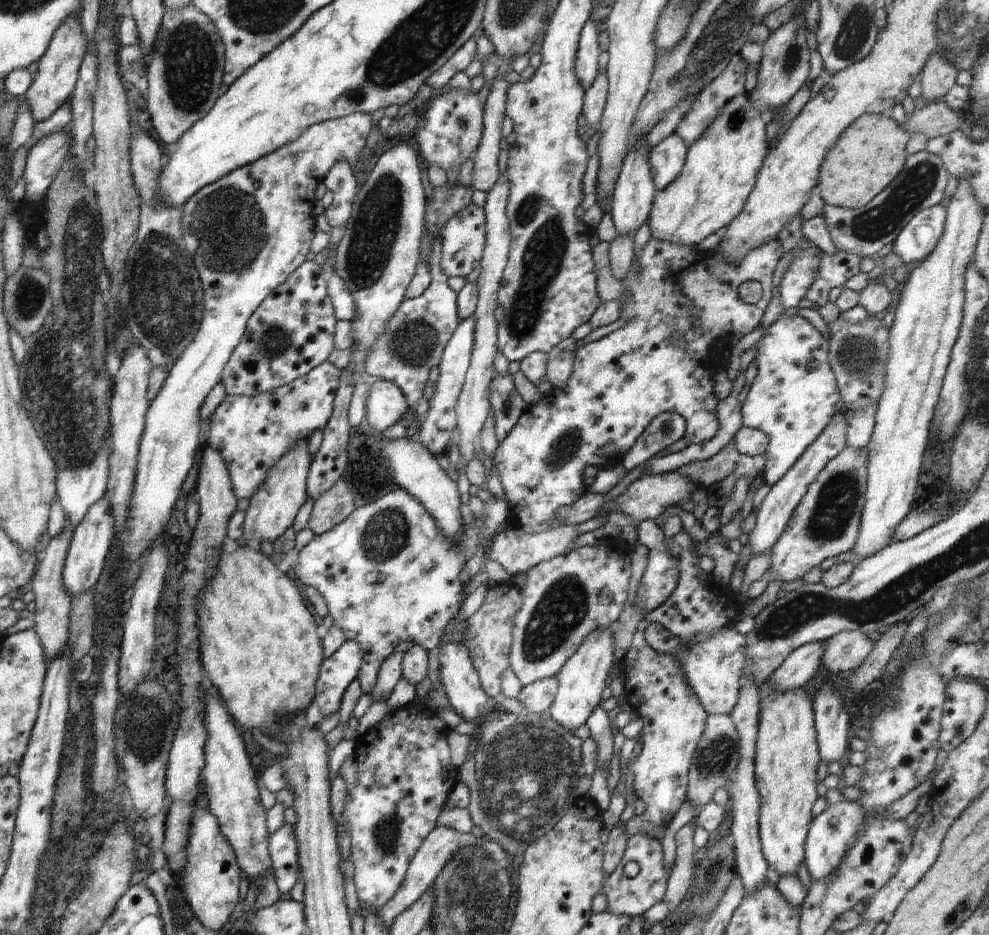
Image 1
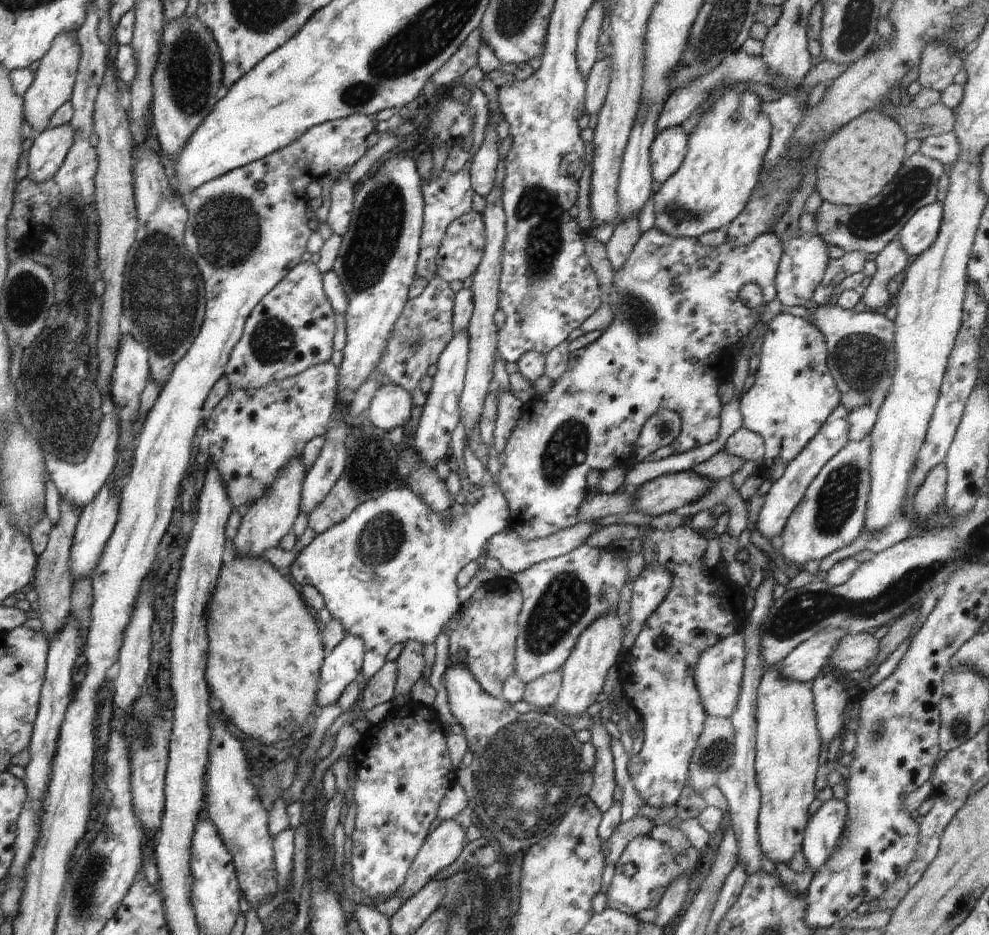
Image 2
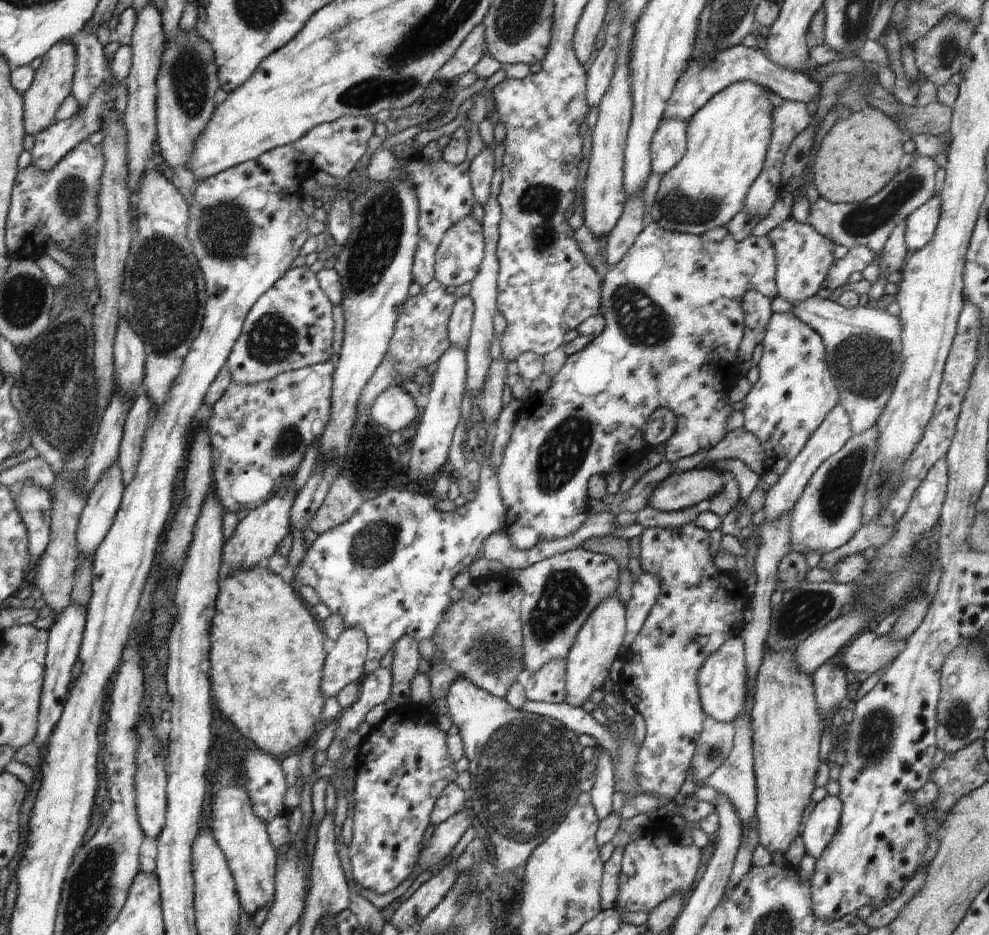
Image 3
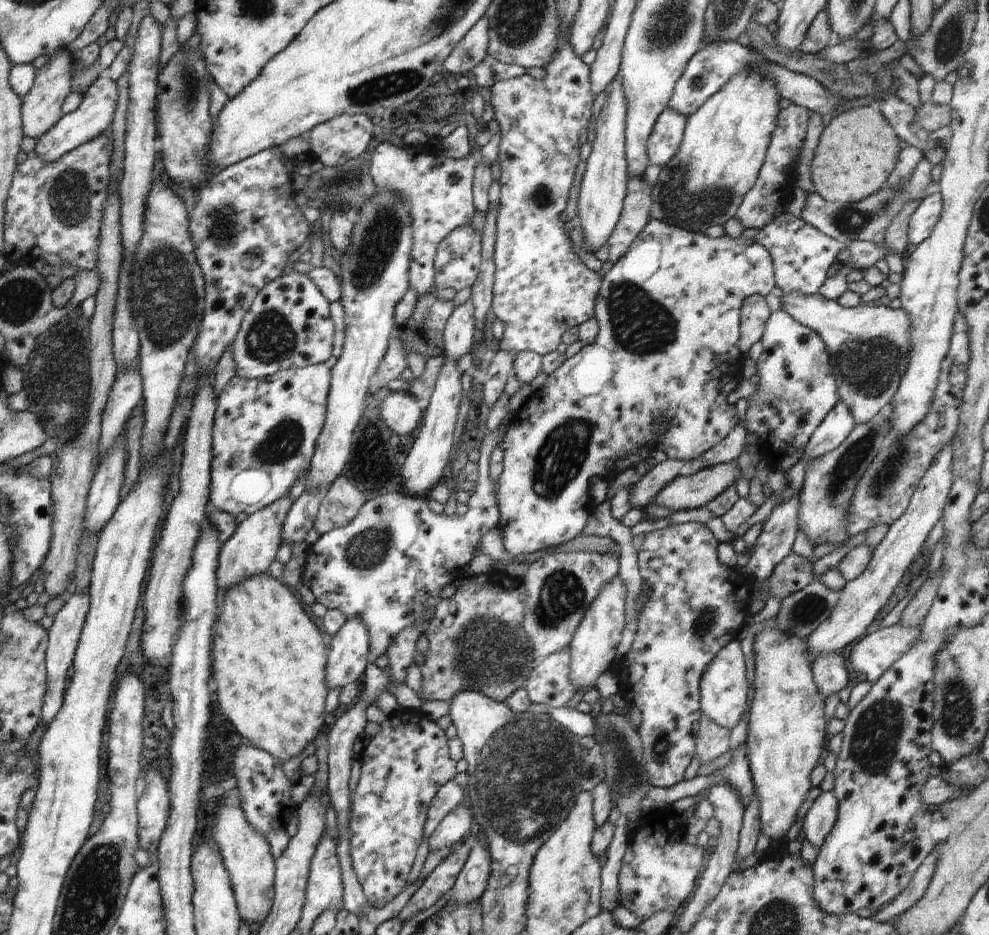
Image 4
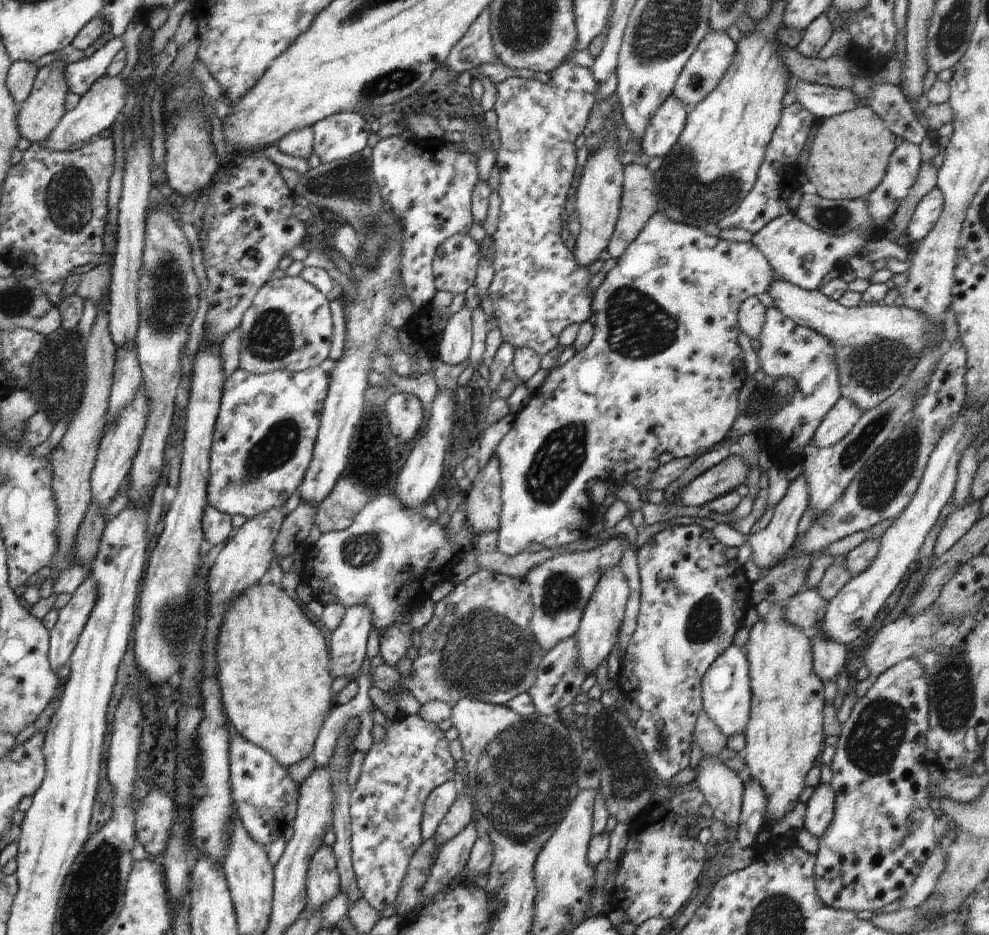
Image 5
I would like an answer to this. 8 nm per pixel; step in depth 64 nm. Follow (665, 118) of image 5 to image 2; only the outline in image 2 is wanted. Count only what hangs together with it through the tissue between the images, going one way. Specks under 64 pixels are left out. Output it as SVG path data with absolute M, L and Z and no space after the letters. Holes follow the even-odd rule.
M681 126L656 134L649 155L654 181L661 185L666 183L683 166L688 142Z

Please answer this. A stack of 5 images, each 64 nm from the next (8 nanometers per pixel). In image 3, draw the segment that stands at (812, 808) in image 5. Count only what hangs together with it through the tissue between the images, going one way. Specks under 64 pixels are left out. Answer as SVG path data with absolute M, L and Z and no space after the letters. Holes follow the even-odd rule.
M828 795L816 804L810 819L803 826L802 843L807 853L814 861L825 854L830 842L838 833L843 805L838 797Z

